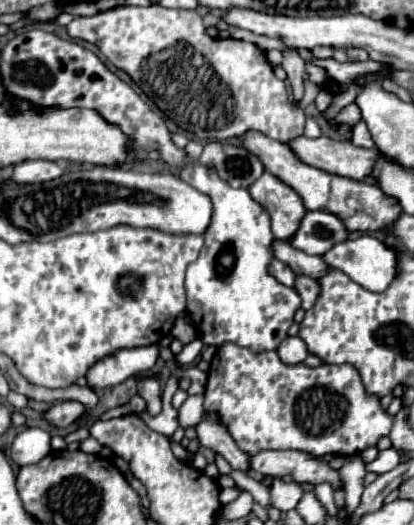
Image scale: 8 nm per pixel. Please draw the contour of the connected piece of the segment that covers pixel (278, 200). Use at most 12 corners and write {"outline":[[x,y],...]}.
{"outline":[[269,171],[247,191],[269,213],[273,237],[289,241],[307,213]]}

